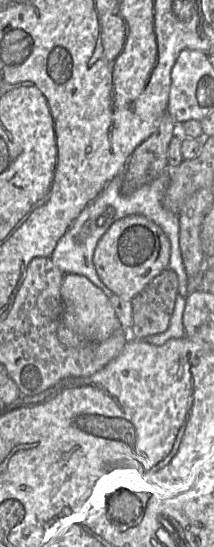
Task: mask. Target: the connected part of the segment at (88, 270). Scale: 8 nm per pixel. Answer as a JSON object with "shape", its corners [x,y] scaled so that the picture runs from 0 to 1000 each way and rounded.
{"shape":[[[785,305],[766,309],[734,325],[673,336],[607,356],[565,355],[570,329],[575,318],[547,320],[486,342],[463,356],[383,384],[304,428],[276,437],[234,472],[294,501],[341,499],[407,506],[514,545],[533,536],[477,516],[439,488],[435,464],[444,453],[467,435],[537,404],[598,393],[668,393],[748,413],[785,431],[799,444],[785,490],[827,501],[836,519],[832,537],[869,543],[869,510],[879,510],[879,505],[836,448],[836,393],[780,384],[757,375],[757,362],[790,336]]]}

